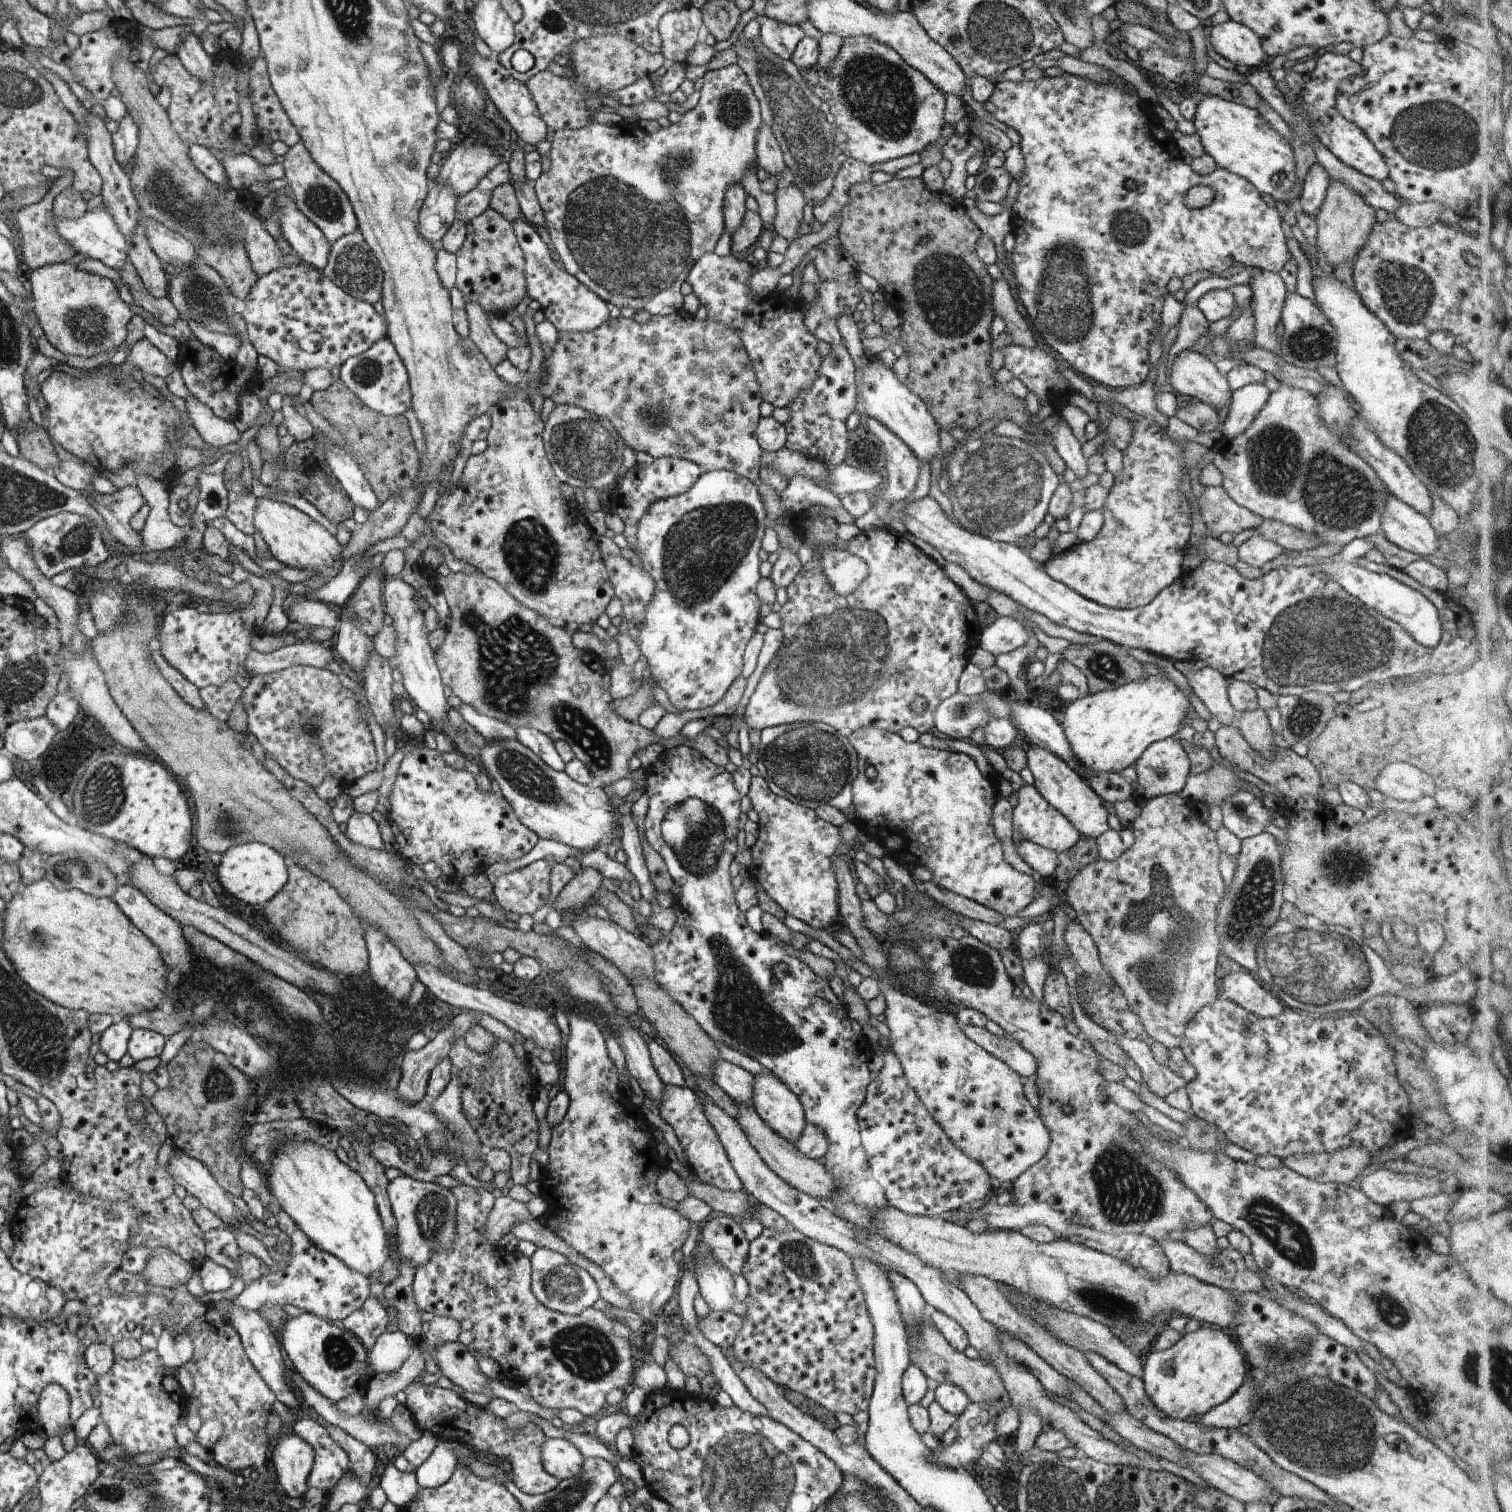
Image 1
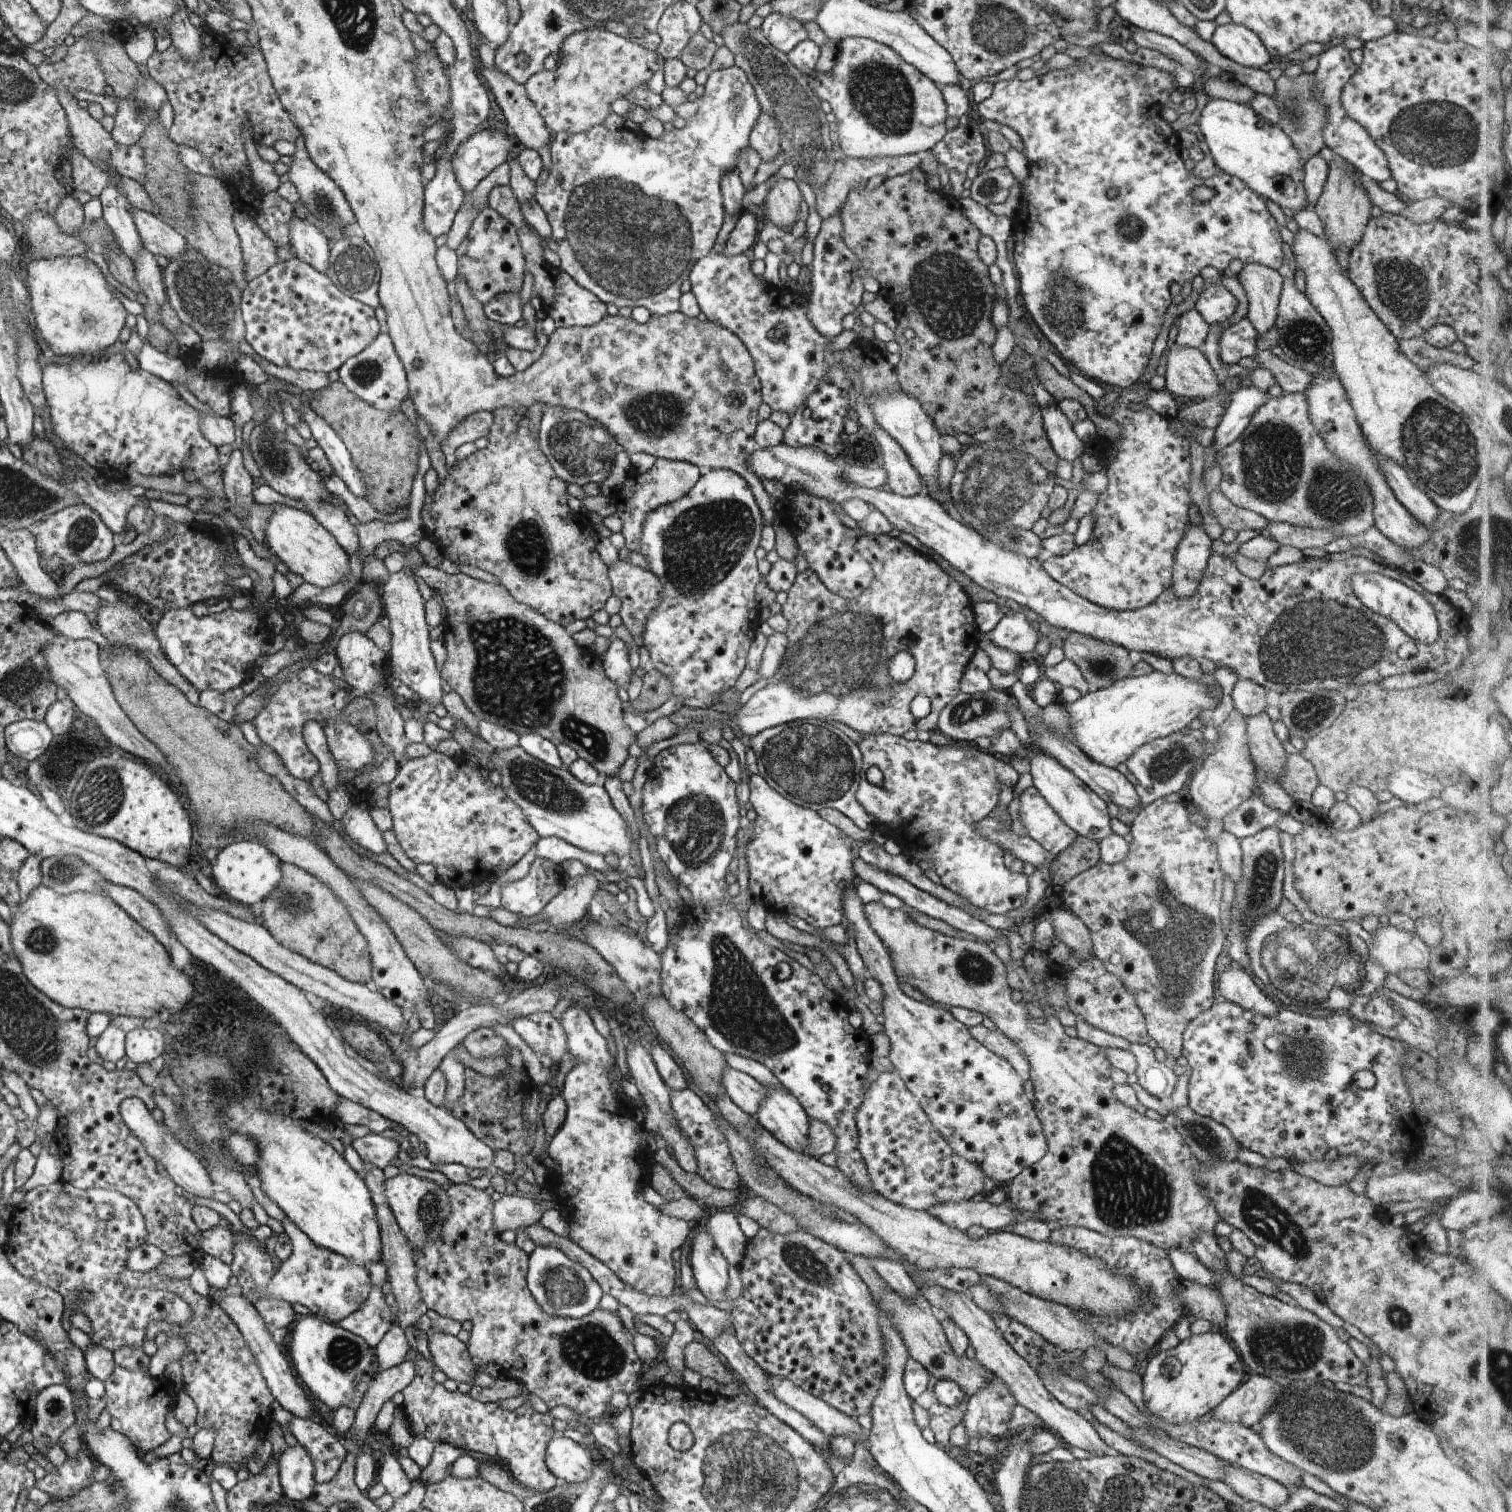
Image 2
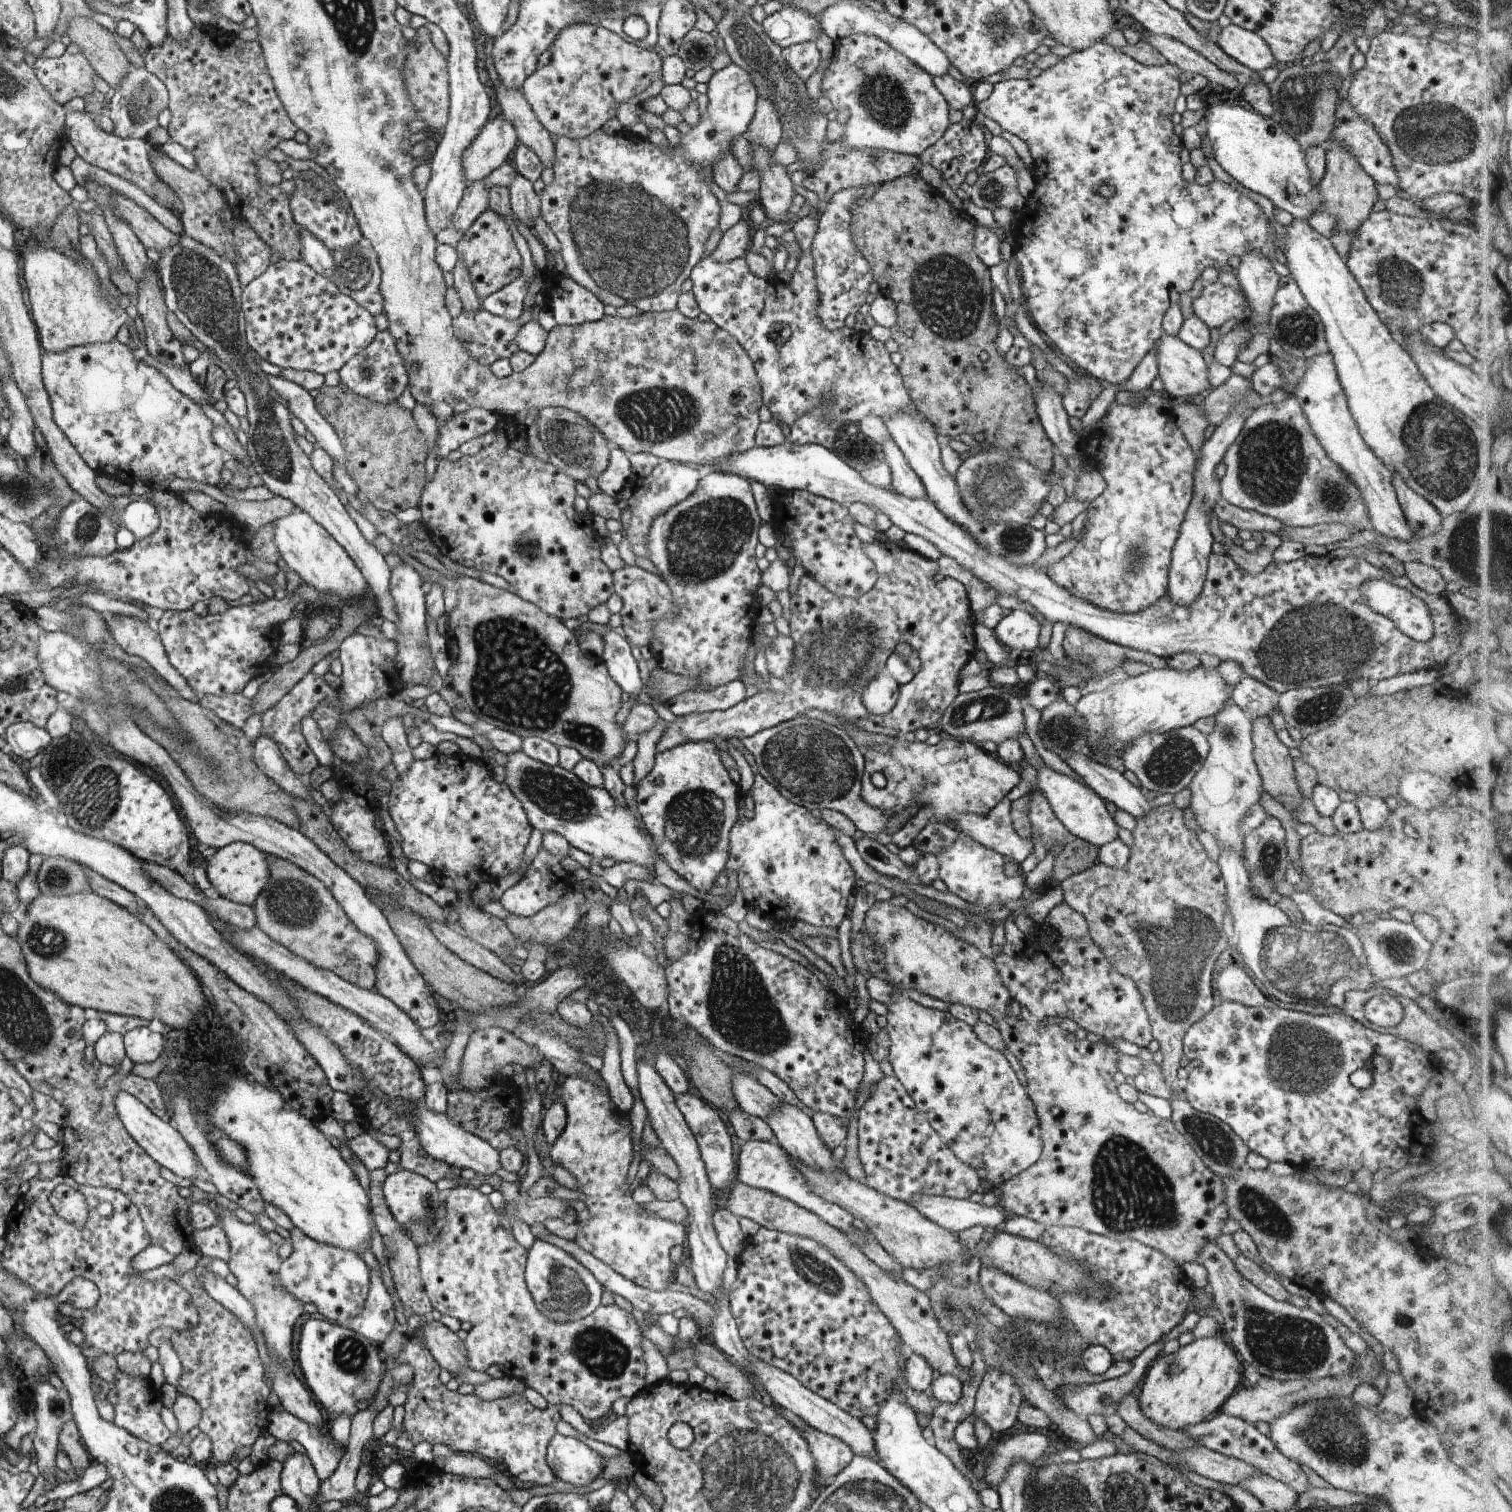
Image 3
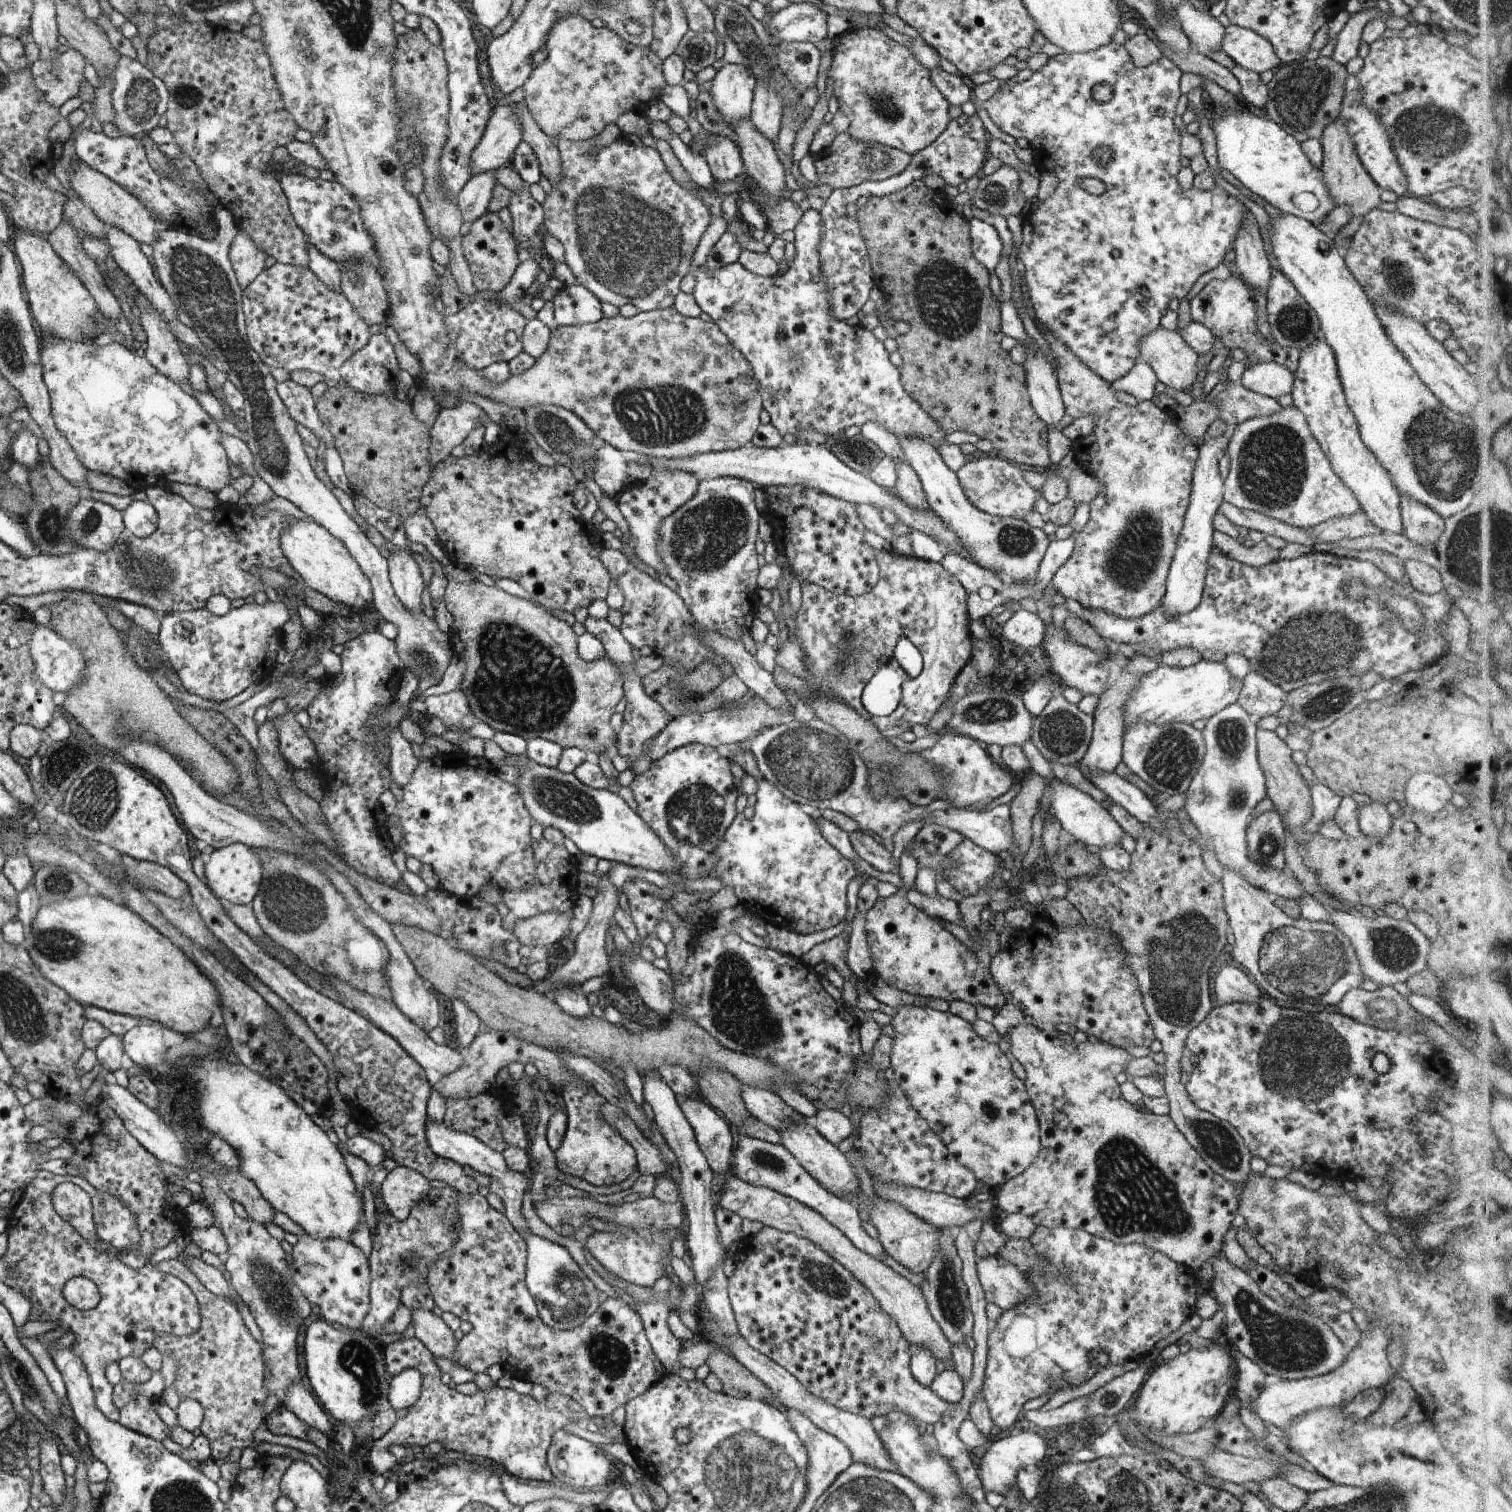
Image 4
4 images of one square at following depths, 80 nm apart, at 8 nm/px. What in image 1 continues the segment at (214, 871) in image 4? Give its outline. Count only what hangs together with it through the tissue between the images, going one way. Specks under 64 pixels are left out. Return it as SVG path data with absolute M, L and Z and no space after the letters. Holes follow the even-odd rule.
M260 840L233 846L222 853L217 866L217 877L220 884L229 892L246 902L246 904L262 904L278 894L289 878L289 862L277 847L272 847Z

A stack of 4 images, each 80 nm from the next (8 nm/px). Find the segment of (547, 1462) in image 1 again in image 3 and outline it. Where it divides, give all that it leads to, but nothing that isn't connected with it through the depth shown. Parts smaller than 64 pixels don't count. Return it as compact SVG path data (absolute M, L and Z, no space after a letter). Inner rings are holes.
M558 1433L554 1446L550 1446L550 1466L560 1480L584 1488L598 1480L602 1458L579 1439Z

